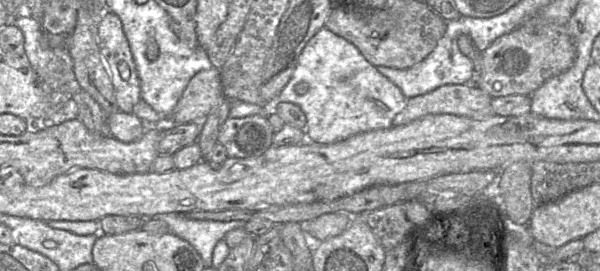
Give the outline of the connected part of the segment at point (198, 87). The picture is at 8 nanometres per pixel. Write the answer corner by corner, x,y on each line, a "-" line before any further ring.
213,67
192,77
170,115
159,114
142,99
134,106
132,114
147,126
172,128
181,124
202,122
224,98
220,70

